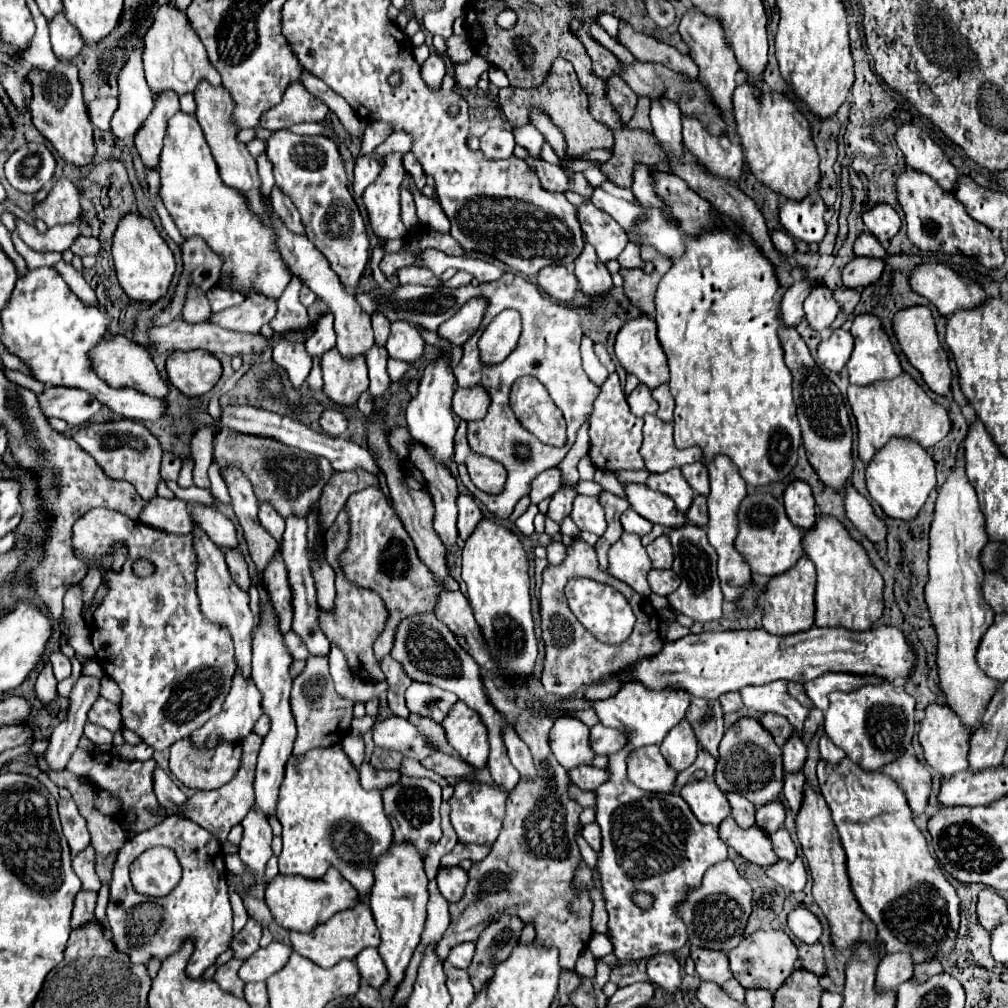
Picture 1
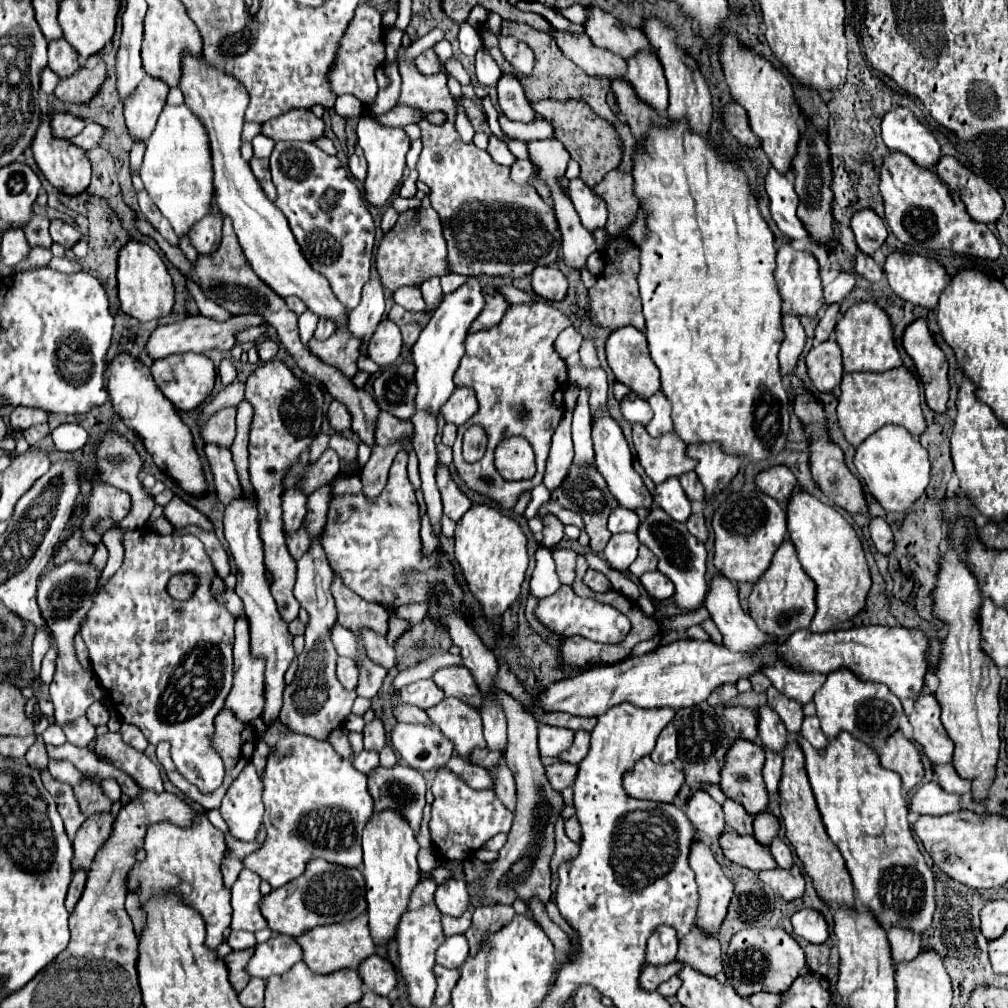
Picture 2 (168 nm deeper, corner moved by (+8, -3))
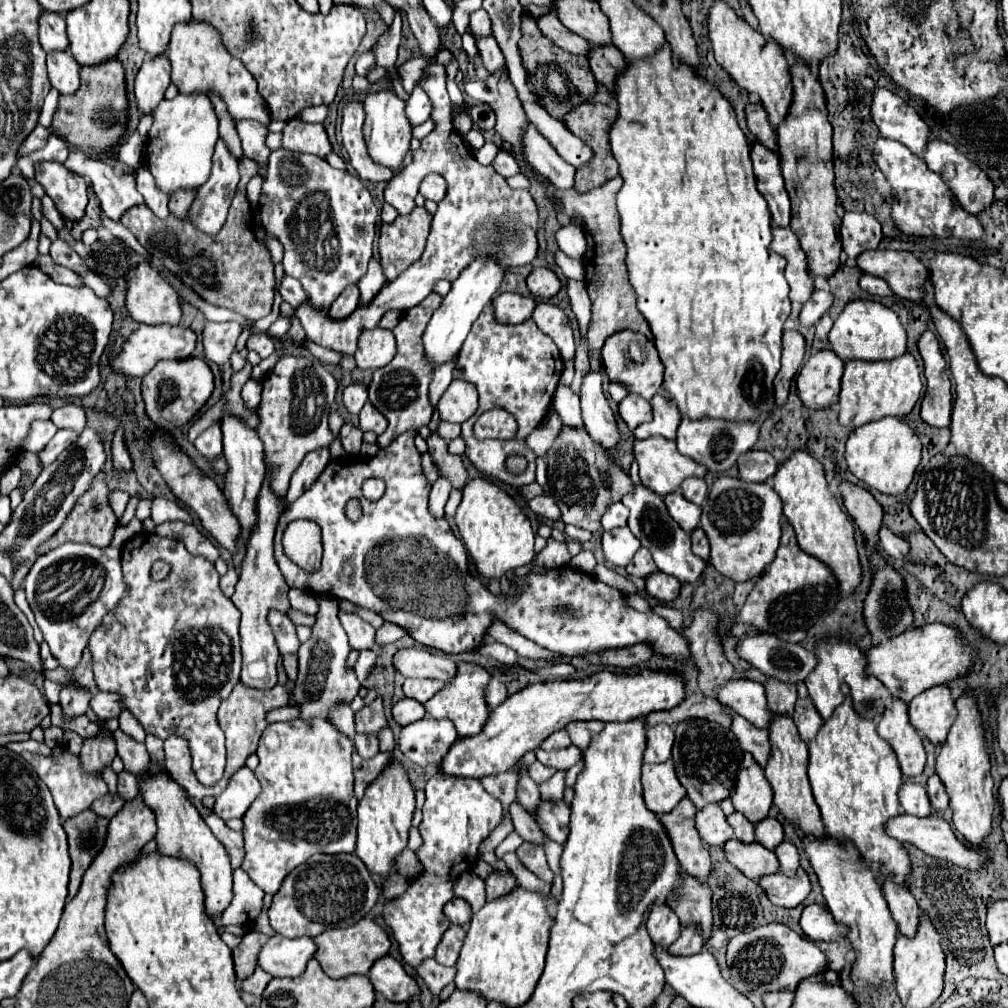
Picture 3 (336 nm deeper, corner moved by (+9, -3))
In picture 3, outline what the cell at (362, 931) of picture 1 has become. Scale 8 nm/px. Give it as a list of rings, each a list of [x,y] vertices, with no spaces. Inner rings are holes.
[[[363,918],[349,928],[327,930],[327,932],[315,936],[313,940],[315,940],[315,946],[317,946],[315,958],[319,960],[319,966],[323,968],[323,972],[329,978],[343,978],[343,976],[351,976],[351,974],[367,974],[369,968],[373,966],[373,962],[379,960],[381,956],[385,956],[389,952],[389,946],[391,946],[385,930],[381,926],[377,926],[371,918]]]

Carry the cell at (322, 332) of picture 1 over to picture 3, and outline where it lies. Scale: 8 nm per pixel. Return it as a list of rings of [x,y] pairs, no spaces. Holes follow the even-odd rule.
[[[347,286],[341,296],[331,304],[331,308],[327,310],[327,316],[331,320],[345,320],[347,316],[351,316],[351,312],[355,312],[357,308],[357,298],[359,298],[359,290],[357,286]]]

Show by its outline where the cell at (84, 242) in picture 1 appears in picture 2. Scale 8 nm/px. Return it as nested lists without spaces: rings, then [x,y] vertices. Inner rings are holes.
[[[52,220],[50,222],[50,234],[52,234],[52,240],[62,244],[64,248],[72,248],[82,238],[82,234],[74,226],[70,226],[62,220]]]

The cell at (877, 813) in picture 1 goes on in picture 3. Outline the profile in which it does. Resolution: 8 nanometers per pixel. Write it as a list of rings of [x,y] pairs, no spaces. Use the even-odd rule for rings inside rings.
[[[849,698],[835,708],[833,716],[819,730],[819,736],[809,742],[807,772],[827,834],[839,836],[839,840],[851,840],[859,856],[867,860],[871,872],[875,872],[879,886],[883,886],[887,878],[895,880],[895,884],[909,886],[913,872],[909,852],[885,832],[887,820],[901,814],[899,786],[903,774],[891,746],[879,738],[877,724],[859,718]]]

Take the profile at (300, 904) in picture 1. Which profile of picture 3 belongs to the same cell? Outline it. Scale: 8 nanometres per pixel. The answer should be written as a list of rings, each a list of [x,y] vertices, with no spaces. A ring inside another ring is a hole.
[[[313,854],[305,864],[297,866],[281,884],[279,892],[273,896],[273,904],[267,910],[269,920],[271,920],[271,928],[285,936],[285,938],[301,938],[301,936],[317,936],[325,930],[331,928],[347,928],[355,922],[359,922],[363,916],[367,916],[371,912],[371,908],[375,906],[379,896],[379,886],[377,882],[371,878],[369,870],[365,868],[365,864],[359,860],[359,856],[355,854],[337,854],[337,856],[329,856],[329,854]]]

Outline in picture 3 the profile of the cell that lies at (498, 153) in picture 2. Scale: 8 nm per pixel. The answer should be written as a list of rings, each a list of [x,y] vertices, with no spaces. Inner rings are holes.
[[[485,144],[481,150],[477,150],[477,158],[479,158],[479,162],[481,164],[491,164],[493,160],[495,160],[495,156],[497,156],[497,152],[499,152],[499,148],[495,146],[495,144]]]

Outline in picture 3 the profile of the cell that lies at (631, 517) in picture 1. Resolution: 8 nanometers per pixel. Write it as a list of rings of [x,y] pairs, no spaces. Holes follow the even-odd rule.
[[[615,502],[607,508],[607,512],[603,514],[603,530],[611,530],[611,528],[619,528],[619,526],[627,526],[627,508],[621,502]]]

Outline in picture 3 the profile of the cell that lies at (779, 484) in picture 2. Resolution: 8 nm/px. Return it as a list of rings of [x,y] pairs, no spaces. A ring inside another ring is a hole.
[[[749,450],[743,456],[739,456],[737,464],[741,480],[759,482],[759,484],[771,480],[779,468],[777,460],[769,452],[757,452],[757,450]]]

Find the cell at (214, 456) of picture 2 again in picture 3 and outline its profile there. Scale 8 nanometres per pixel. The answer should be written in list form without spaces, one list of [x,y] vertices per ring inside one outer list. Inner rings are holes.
[[[215,424],[209,430],[205,430],[195,442],[195,448],[205,454],[207,460],[217,460],[223,452],[223,442],[221,442],[221,426]]]

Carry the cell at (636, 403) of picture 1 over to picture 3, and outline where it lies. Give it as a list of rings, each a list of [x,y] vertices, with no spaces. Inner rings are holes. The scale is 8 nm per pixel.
[[[627,394],[621,404],[619,404],[619,414],[625,420],[625,424],[633,430],[643,422],[651,422],[651,404],[647,400],[643,400],[641,396],[635,394]]]

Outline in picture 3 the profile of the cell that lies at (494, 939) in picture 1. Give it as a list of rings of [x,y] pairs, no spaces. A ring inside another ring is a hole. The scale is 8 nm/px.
[[[491,874],[487,880],[487,900],[495,900],[495,896],[501,896],[503,892],[509,892],[515,888],[515,876],[513,874]]]

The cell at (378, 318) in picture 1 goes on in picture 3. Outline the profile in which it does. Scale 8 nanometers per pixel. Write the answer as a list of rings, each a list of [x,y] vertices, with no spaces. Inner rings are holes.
[[[285,148],[273,150],[269,156],[267,176],[263,180],[259,208],[265,230],[277,236],[285,246],[285,258],[283,258],[285,274],[301,282],[313,310],[327,312],[327,308],[333,304],[339,292],[343,292],[347,284],[357,284],[363,272],[367,272],[367,264],[371,260],[371,248],[375,240],[377,208],[363,182],[357,176],[349,174],[347,170],[337,170],[329,166],[327,160],[305,152],[287,152]]]

